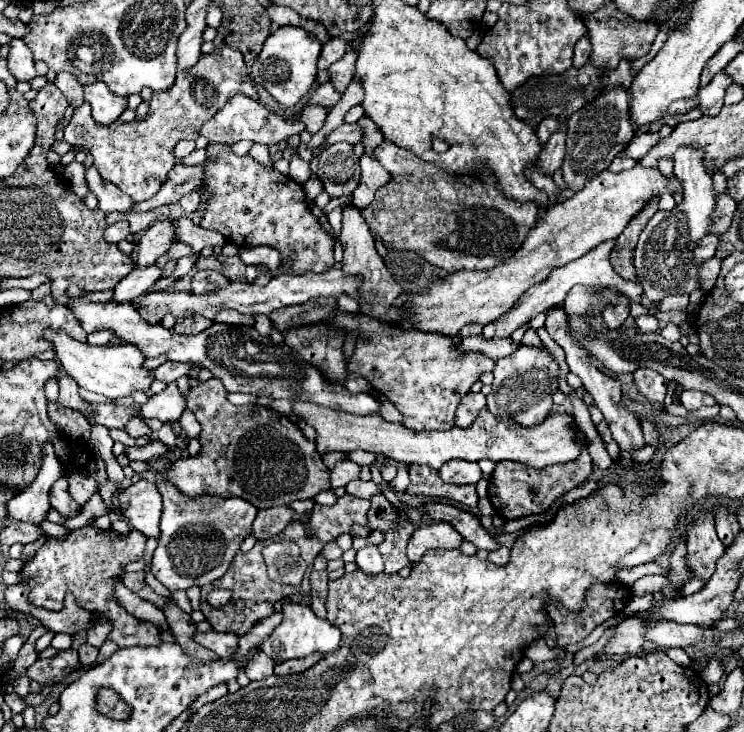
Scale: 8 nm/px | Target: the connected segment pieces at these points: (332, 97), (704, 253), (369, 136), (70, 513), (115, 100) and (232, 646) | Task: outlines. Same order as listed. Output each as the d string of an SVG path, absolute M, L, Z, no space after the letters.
M330 82L321 84L308 100L306 105L315 104L324 107L333 107L340 100L341 94L335 90Z
M707 234L705 238L701 238L693 250L695 254L695 264L703 264L707 262L709 258L715 256L715 250L717 250L717 244L719 244L719 236L711 236Z
M361 118L359 120L359 126L363 128L363 146L365 146L365 152L373 158L373 150L379 146L379 144L383 144L383 134L379 132L379 128L377 128L377 124L373 122L373 120L369 120L369 118Z
M59 478L55 482L55 490L51 490L51 508L55 508L61 516L73 518L77 514L79 504L67 492L67 478Z
M103 82L87 84L83 94L85 102L91 106L93 120L99 124L113 124L123 114L123 110L127 110L127 98L111 94Z
M209 630L209 632L195 632L193 640L197 644L201 644L203 648L213 650L221 660L225 660L225 658L229 660L233 656L233 652L237 650L239 636L233 634L233 632L215 632L215 630Z

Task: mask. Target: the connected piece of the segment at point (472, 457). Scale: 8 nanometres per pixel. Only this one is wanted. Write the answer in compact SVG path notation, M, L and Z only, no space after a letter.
M293 402L293 412L311 424L317 430L317 450L323 452L351 452L351 450L367 450L375 454L385 454L387 458L393 458L405 466L409 464L427 464L435 470L439 470L445 462L457 458L467 462L479 462L483 458L501 462L501 460L513 460L527 464L531 468L545 468L551 464L563 464L569 460L575 460L575 456L581 454L583 444L587 446L589 440L583 432L571 430L571 424L575 422L571 414L549 414L541 424L535 426L521 426L515 420L509 418L497 418L487 408L483 408L475 422L469 428L451 428L445 432L415 432L405 428L403 424L391 424L385 422L379 414L347 414L347 412L335 412L331 408L319 408L319 404L303 404Z

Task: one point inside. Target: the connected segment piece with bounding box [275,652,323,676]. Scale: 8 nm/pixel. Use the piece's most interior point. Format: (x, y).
(298, 665)

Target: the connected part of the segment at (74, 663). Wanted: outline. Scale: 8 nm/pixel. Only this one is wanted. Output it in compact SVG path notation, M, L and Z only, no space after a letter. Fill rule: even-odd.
M63 650L59 652L55 658L51 660L37 660L35 664L31 664L27 668L27 676L39 684L59 684L63 682L73 670L77 670L79 664L79 656L77 650Z

